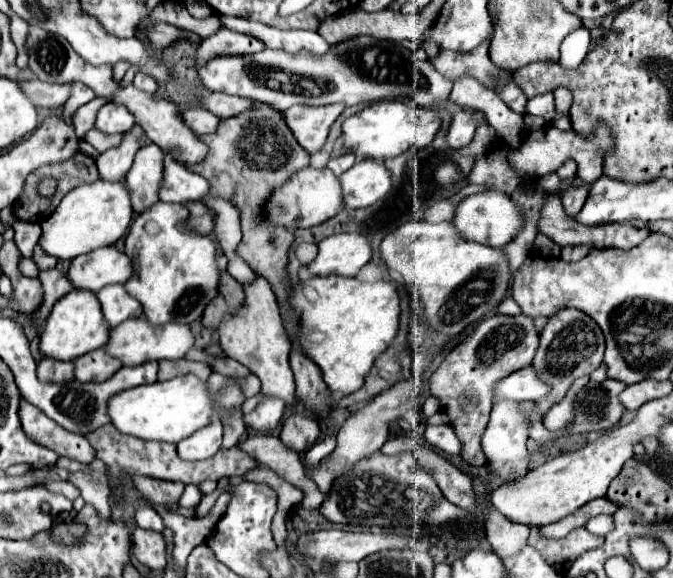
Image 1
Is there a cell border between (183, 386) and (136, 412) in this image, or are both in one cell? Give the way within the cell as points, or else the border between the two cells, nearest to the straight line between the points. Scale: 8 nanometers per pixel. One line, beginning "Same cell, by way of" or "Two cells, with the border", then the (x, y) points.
Same cell, by way of (160, 406)

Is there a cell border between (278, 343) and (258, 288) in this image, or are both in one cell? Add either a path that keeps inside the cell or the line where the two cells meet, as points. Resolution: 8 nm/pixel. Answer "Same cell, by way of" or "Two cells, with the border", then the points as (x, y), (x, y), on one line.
Same cell, by way of (265, 317)

